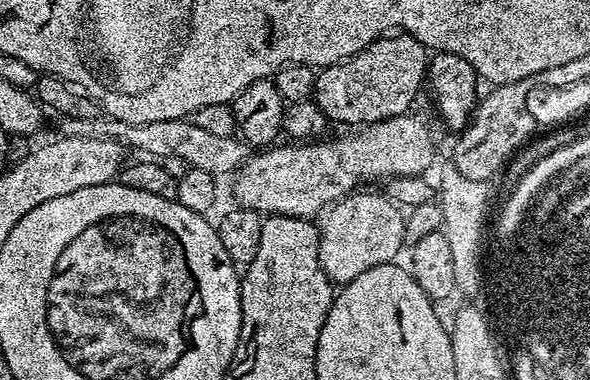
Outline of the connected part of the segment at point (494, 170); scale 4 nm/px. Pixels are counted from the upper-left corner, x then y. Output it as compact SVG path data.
M513 81L489 91L491 93L487 97L485 94L477 102L470 124L457 134L458 142L454 145L452 163L470 180L494 179L494 176L509 163L510 156L521 147L522 141L518 137L531 136L532 120L526 113L531 107L528 104L531 96L526 94L526 85L519 85L517 81Z

